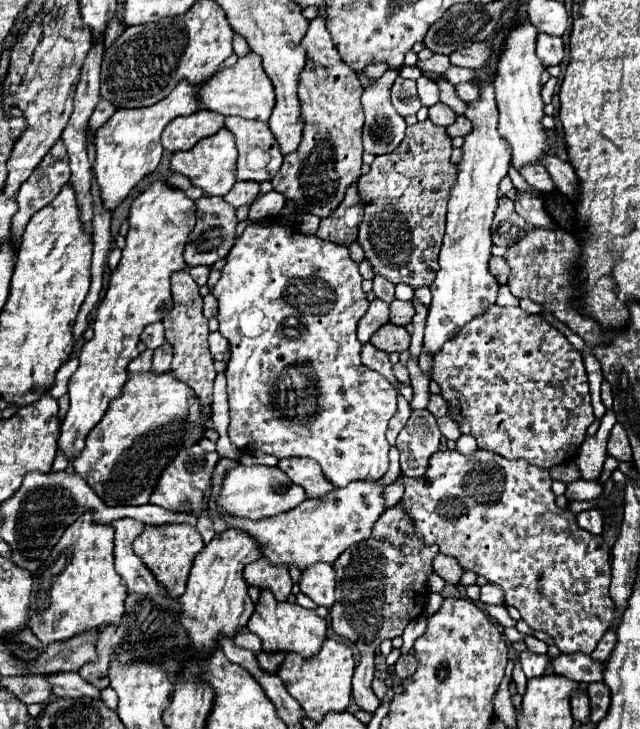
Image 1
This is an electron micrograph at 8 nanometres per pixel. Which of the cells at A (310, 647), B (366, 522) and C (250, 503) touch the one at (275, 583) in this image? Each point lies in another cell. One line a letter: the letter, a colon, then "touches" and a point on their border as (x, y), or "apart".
A: touches (273, 595)
B: touches (273, 565)
C: apart

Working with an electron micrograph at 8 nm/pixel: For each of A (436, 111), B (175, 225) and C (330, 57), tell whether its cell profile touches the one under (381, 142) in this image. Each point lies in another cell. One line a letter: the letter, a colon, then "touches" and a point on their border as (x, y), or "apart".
A: apart
B: apart
C: touches (363, 120)

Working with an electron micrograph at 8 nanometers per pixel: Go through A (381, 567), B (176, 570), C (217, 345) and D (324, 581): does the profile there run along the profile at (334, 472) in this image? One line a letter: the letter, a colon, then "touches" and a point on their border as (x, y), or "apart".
A: apart
B: apart
C: touches (229, 348)
D: apart

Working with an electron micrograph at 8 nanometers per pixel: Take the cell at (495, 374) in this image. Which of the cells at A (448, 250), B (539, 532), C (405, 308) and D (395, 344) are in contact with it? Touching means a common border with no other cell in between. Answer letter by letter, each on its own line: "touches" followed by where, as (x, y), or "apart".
A: touches (463, 327)
B: touches (513, 459)
C: apart
D: apart

